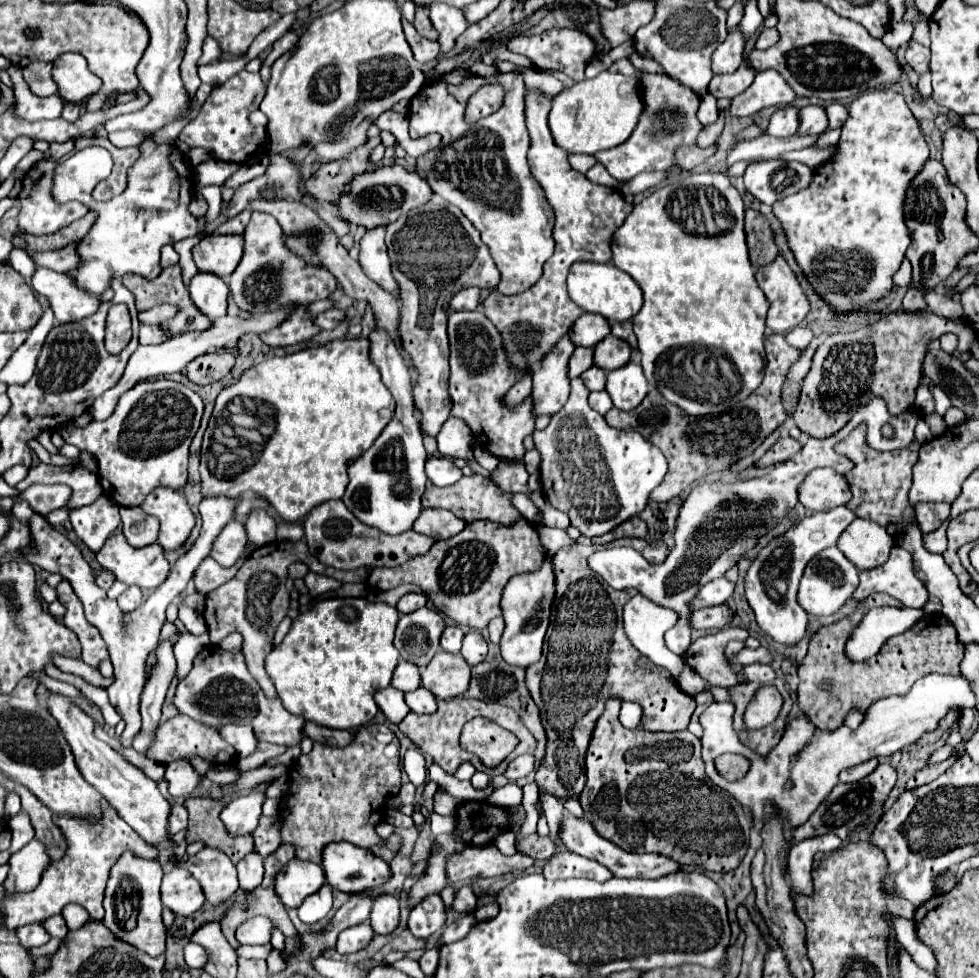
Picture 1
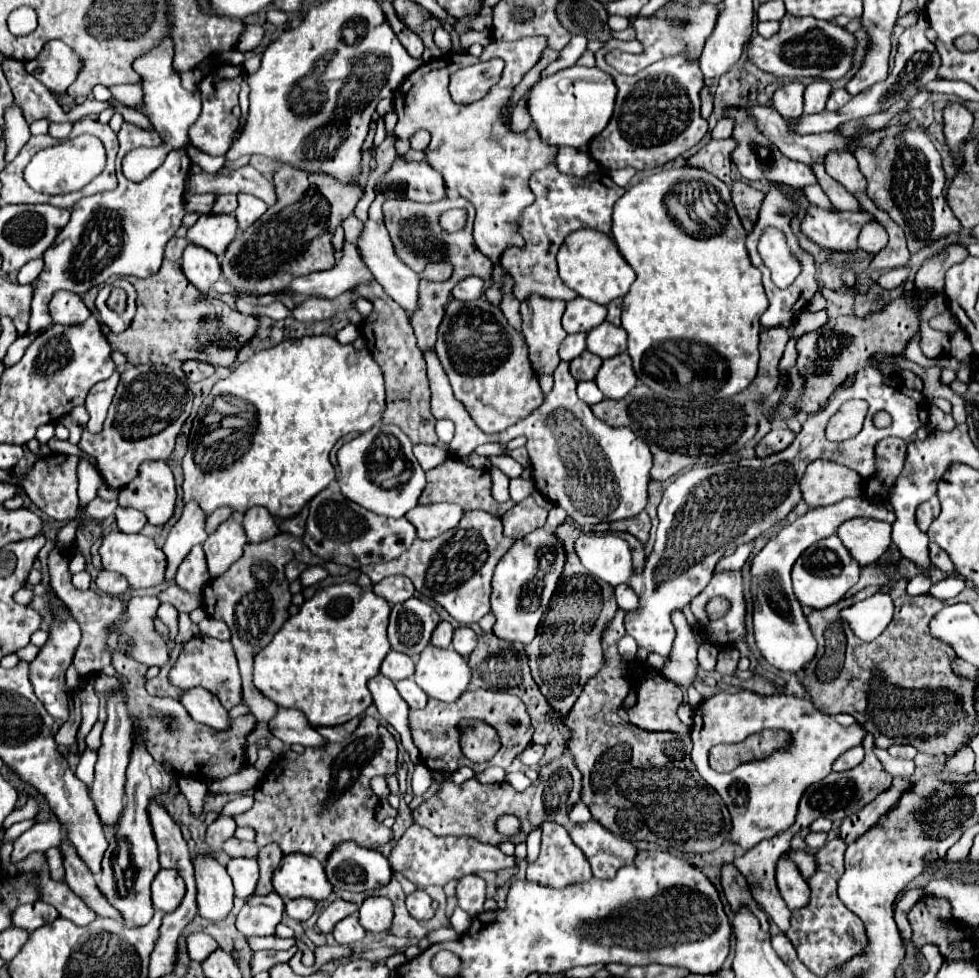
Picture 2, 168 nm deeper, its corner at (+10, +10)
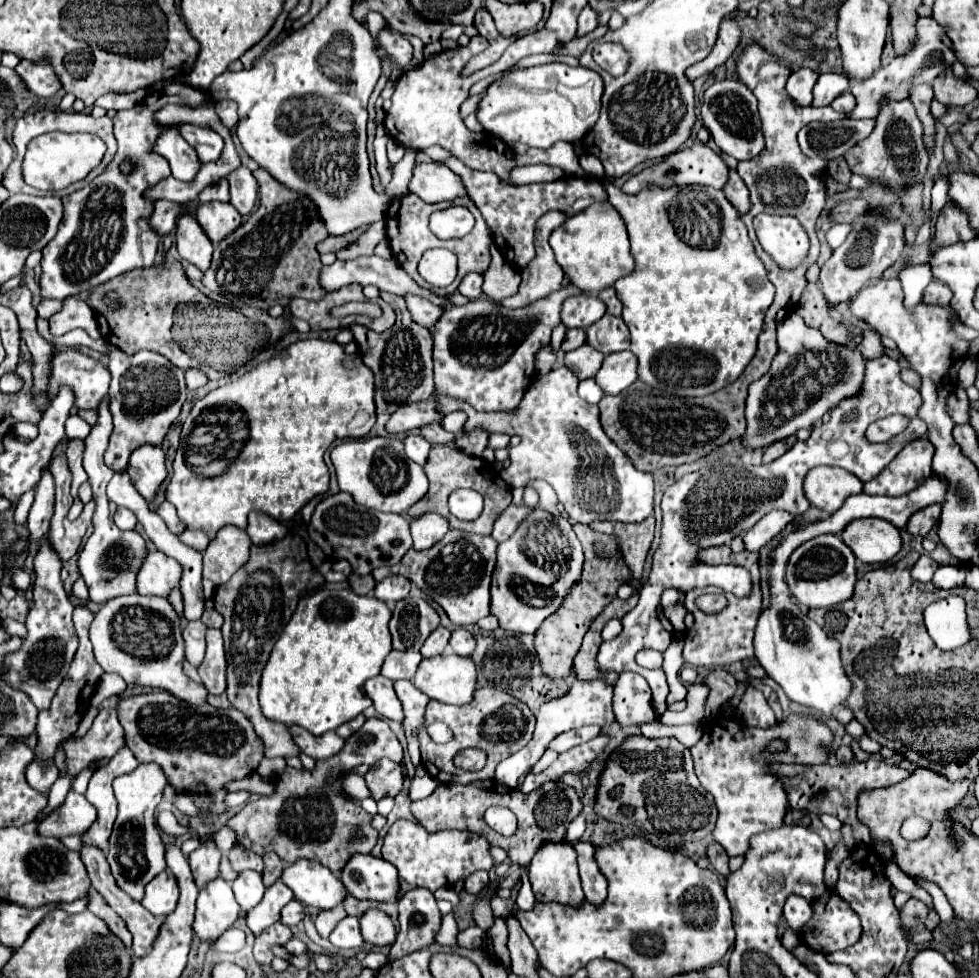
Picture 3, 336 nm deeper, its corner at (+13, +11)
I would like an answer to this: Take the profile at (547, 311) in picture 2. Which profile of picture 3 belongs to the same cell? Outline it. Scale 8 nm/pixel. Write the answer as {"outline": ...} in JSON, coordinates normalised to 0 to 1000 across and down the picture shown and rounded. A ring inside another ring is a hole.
{"outline":[[[558,218],[558,222],[550,224],[547,230],[547,259],[550,263],[545,265],[545,271],[539,271],[537,275],[531,277],[533,289],[531,296],[525,304],[519,304],[513,308],[515,314],[519,316],[531,316],[547,310],[550,306],[560,304],[566,298],[574,296],[574,285],[576,277],[566,265],[566,257],[560,248],[562,240],[566,234],[570,234],[578,226],[576,218]]]}

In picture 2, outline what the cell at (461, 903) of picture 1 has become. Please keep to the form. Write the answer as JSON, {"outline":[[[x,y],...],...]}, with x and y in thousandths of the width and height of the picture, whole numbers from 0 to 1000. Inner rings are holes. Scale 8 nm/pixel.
{"outline":[[[475,896],[467,902],[467,918],[469,926],[481,935],[487,937],[493,933],[495,922],[495,900],[489,896]]]}

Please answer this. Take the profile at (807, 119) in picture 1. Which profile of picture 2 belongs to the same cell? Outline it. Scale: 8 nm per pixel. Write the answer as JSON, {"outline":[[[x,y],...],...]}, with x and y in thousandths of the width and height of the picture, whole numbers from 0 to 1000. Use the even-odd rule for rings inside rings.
{"outline":[[[830,84],[822,92],[822,117],[835,117],[843,112],[843,104],[851,88],[847,84]]]}

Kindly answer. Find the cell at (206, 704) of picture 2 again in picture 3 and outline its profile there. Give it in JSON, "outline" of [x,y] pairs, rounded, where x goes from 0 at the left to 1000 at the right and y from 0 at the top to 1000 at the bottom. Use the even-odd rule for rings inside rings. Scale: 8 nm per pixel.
{"outline":[[[127,608],[116,610],[98,627],[92,641],[98,676],[110,688],[121,688],[129,698],[163,702],[194,721],[210,721],[212,704],[186,688],[188,657],[184,631],[168,610]]]}

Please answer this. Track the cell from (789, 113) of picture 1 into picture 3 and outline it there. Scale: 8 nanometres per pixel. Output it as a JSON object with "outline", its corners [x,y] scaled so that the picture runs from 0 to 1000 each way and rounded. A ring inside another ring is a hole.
{"outline":[[[815,71],[805,79],[803,93],[805,93],[807,101],[811,103],[811,107],[817,107],[817,109],[827,107],[829,89],[831,89],[834,81],[836,81],[836,77],[831,73],[827,73],[827,71]]]}

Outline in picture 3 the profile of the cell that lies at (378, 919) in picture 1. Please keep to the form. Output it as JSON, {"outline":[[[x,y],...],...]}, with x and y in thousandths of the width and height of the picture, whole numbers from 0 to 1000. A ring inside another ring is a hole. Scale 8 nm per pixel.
{"outline":[[[376,929],[368,938],[370,958],[380,966],[398,966],[404,960],[404,950],[400,940],[388,929]]]}

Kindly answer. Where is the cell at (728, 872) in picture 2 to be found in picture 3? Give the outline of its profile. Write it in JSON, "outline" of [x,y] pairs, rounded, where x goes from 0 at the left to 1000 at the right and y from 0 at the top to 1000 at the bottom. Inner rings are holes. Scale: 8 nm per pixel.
{"outline":[[[727,860],[725,866],[723,866],[723,878],[725,878],[727,887],[729,887],[735,895],[740,895],[740,897],[746,895],[746,889],[744,889],[744,872],[742,872],[731,860]]]}

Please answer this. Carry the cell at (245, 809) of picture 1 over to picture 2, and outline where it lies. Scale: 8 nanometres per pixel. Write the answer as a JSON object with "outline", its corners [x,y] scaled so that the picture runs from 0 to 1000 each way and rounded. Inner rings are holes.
{"outline":[[[224,834],[216,845],[211,845],[211,853],[209,853],[209,861],[211,861],[211,873],[220,873],[222,869],[226,869],[228,861],[238,855],[242,843],[238,840],[238,836],[234,834]]]}

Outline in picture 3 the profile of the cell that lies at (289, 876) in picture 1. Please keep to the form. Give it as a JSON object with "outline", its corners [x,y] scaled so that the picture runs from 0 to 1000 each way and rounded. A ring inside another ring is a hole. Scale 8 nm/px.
{"outline":[[[304,878],[294,884],[286,901],[298,909],[300,919],[323,929],[339,929],[349,923],[353,909],[337,889],[325,884],[325,880]]]}

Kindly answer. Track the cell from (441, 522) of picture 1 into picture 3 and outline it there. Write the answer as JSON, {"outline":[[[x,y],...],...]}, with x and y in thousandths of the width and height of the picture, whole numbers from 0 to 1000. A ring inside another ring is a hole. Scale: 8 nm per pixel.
{"outline":[[[433,525],[421,533],[421,551],[423,561],[439,561],[447,555],[458,543],[458,531],[447,529],[447,525]]]}

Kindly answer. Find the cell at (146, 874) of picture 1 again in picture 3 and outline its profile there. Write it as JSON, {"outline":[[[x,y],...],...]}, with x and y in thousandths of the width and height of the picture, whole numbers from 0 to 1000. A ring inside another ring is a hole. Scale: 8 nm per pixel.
{"outline":[[[141,782],[137,788],[123,792],[116,797],[116,811],[121,817],[121,835],[112,854],[112,870],[110,870],[110,882],[114,889],[114,895],[118,899],[118,905],[131,913],[137,921],[145,921],[147,907],[170,889],[168,880],[168,862],[163,858],[163,850],[159,846],[157,829],[161,821],[165,819],[168,807],[172,805],[172,794],[168,792],[165,784],[161,782]]]}

